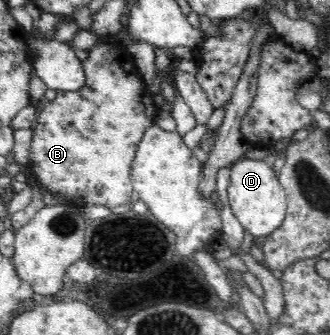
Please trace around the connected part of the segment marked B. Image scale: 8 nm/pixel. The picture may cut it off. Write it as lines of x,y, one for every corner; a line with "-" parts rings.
119,34
100,38
97,46
88,51
89,57
81,61
85,69
85,87
77,93
59,91
53,102
42,101
37,107
27,173
52,195
63,196
78,208
85,204
99,204
113,209
127,204
131,198
133,188
129,172
137,154
137,144
141,142
143,132
153,126
159,108

